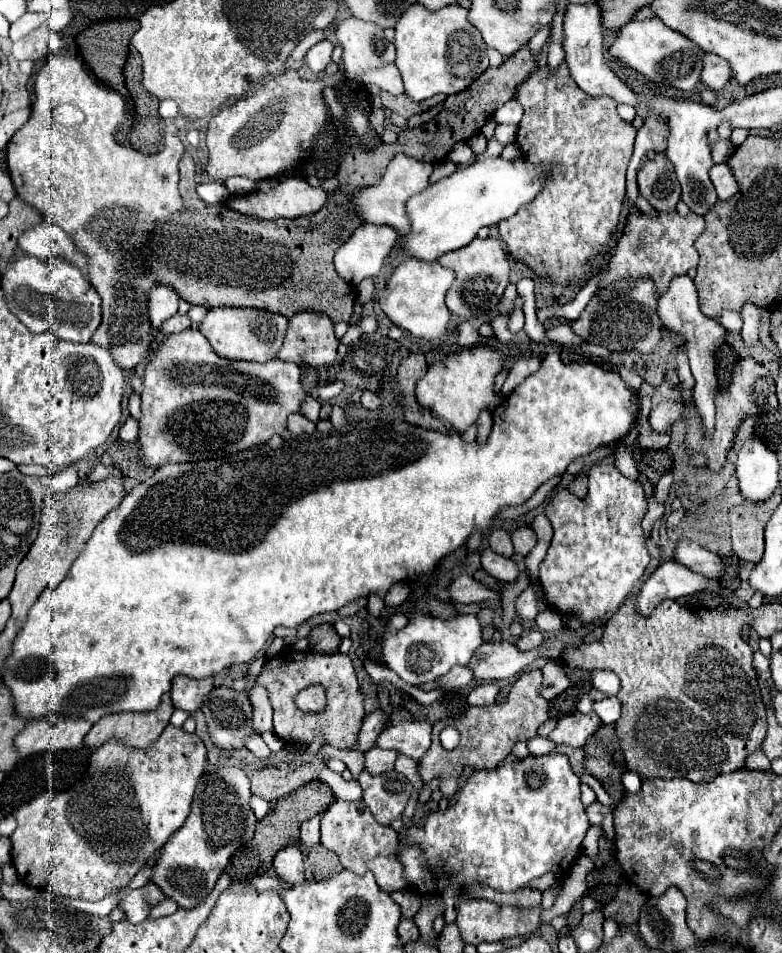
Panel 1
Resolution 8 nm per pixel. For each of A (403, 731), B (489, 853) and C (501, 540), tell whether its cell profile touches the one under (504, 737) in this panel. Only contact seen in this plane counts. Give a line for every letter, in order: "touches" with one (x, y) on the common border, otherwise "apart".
A: touches (430, 743)
B: touches (490, 769)
C: apart

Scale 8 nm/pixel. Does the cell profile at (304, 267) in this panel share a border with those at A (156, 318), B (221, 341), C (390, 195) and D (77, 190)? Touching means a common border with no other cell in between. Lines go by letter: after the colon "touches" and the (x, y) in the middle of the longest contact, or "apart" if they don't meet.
A: touches (171, 287)
B: touches (251, 307)
C: touches (356, 209)
D: touches (175, 212)

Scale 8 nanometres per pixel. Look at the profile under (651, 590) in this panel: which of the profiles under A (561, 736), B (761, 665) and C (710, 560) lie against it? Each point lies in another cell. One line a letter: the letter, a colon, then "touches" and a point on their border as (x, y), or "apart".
A: apart
B: apart
C: touches (695, 571)

